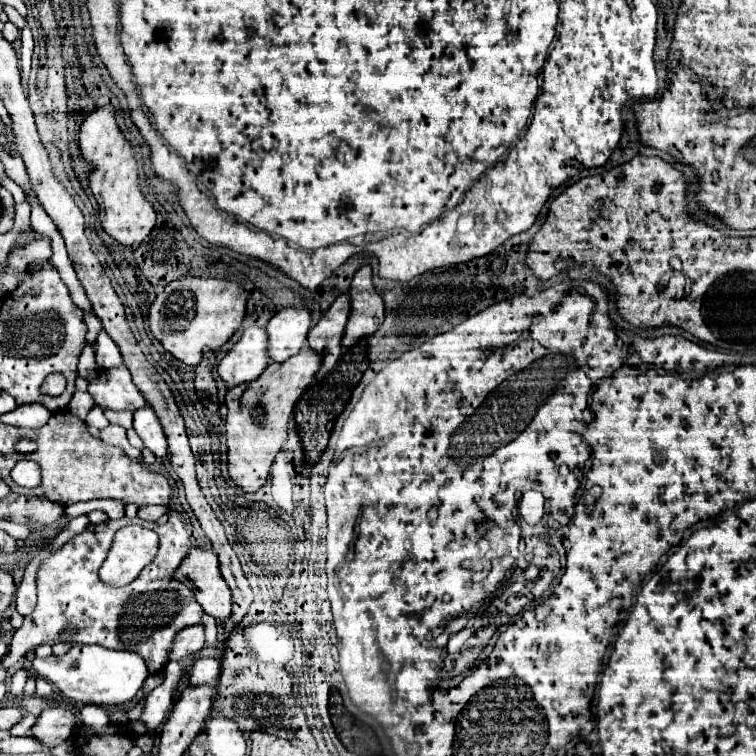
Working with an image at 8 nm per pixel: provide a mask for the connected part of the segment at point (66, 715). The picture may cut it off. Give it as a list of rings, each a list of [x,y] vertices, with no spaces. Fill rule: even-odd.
[[[48,707],[36,719],[36,723],[32,725],[28,735],[42,741],[48,747],[56,747],[56,745],[64,743],[68,737],[72,737],[74,725],[76,725],[76,717],[70,709]]]

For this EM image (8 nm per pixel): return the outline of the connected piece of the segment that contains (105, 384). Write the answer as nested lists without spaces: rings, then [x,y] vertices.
[[[124,365],[116,369],[100,371],[98,379],[88,385],[88,393],[92,395],[95,406],[88,414],[86,423],[99,430],[109,425],[105,416],[106,409],[136,411],[146,405],[146,399],[132,383],[132,377]]]

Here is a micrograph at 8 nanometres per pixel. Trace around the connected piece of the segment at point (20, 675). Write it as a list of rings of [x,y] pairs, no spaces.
[[[18,669],[18,671],[10,677],[10,691],[12,691],[14,697],[22,697],[22,689],[24,689],[24,685],[26,685],[26,677],[28,677],[26,669]]]

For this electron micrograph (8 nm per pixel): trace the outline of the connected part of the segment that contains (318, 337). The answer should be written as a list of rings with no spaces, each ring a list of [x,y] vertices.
[[[340,295],[332,303],[332,307],[324,313],[324,317],[316,323],[316,327],[310,329],[308,345],[322,355],[322,365],[320,371],[316,373],[316,379],[322,379],[332,369],[332,365],[336,365],[342,349],[340,341],[342,341],[348,315],[350,315],[348,295]]]

